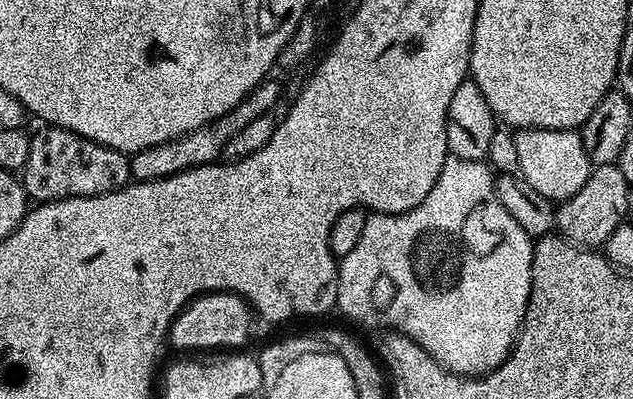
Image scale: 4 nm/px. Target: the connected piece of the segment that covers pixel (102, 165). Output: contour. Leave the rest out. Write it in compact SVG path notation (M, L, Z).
M45 125L30 137L30 153L22 171L24 193L33 203L57 202L63 198L98 196L121 190L132 178L129 155L86 140L60 126Z

